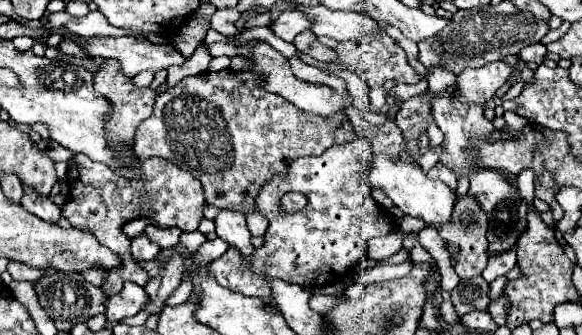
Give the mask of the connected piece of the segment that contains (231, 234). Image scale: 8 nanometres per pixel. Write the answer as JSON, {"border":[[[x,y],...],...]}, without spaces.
{"border":[[[221,210],[221,214],[215,218],[215,232],[221,240],[225,240],[229,246],[237,248],[243,256],[243,260],[247,260],[255,246],[251,244],[251,234],[247,230],[247,222],[245,222],[245,214],[239,212],[231,212],[231,210]]]}

